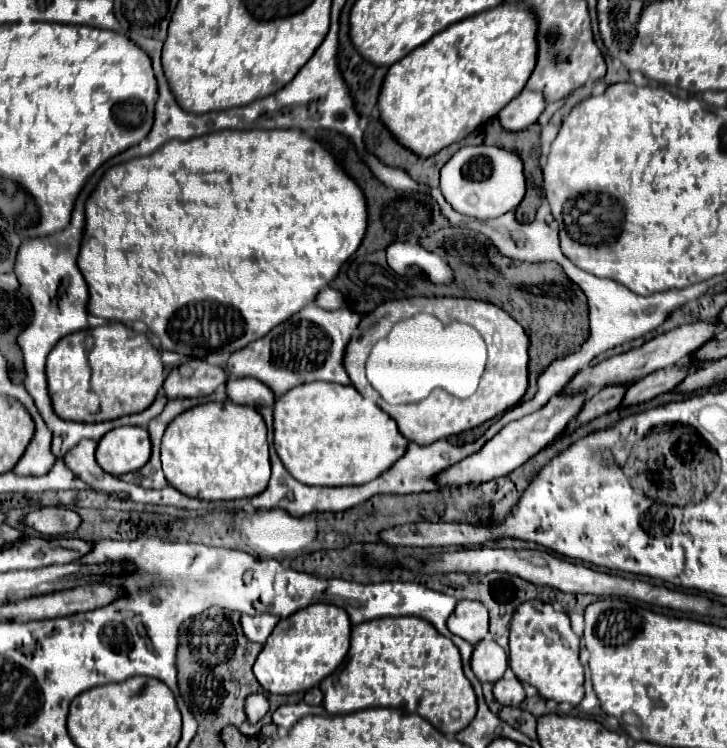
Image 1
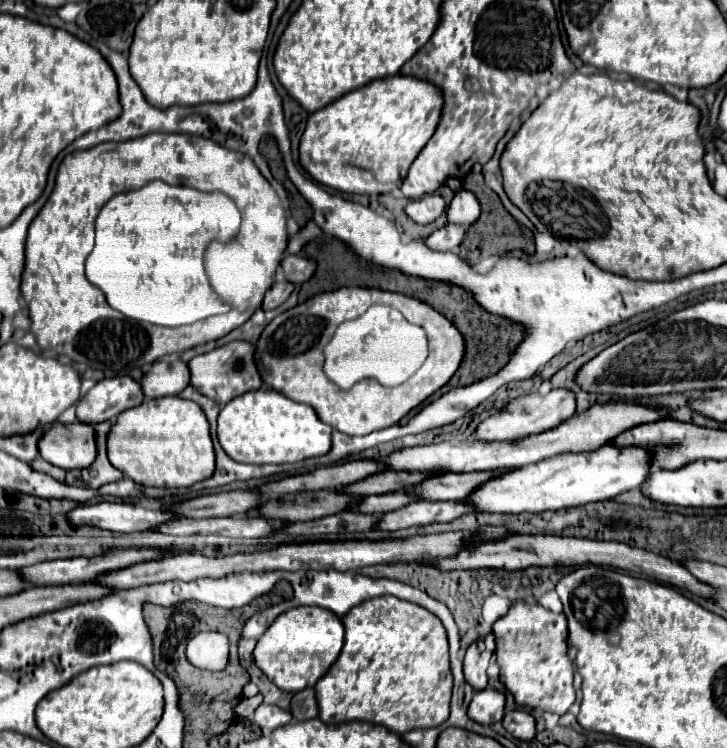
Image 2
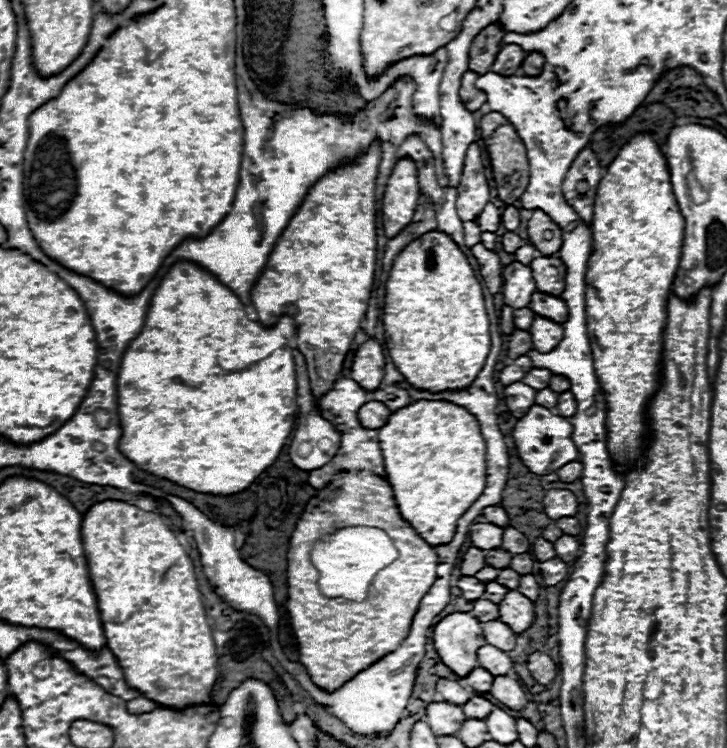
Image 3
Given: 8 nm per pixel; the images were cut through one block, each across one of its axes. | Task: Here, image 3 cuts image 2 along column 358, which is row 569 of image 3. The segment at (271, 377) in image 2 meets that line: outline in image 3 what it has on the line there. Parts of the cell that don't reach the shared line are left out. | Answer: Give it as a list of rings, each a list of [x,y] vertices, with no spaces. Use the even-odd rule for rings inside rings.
[[[340,472],[336,474],[336,480],[332,480],[324,490],[318,490],[318,494],[306,504],[304,514],[296,522],[296,530],[290,538],[288,546],[288,616],[292,630],[296,634],[296,642],[300,648],[300,662],[308,668],[312,680],[324,688],[324,690],[336,690],[350,678],[354,678],[358,672],[366,670],[370,664],[386,656],[392,648],[396,648],[404,638],[408,636],[408,628],[412,622],[412,614],[418,610],[420,600],[424,594],[430,590],[430,586],[436,580],[436,566],[438,566],[438,554],[436,550],[416,534],[416,530],[402,520],[402,514],[396,506],[392,486],[388,478],[378,476],[378,474],[364,474],[364,472]],[[346,526],[376,526],[384,530],[394,546],[398,548],[398,558],[396,562],[388,564],[380,574],[372,580],[372,586],[368,590],[368,598],[364,602],[352,602],[352,600],[342,600],[342,598],[326,598],[320,588],[318,588],[318,570],[310,564],[310,550],[314,542],[324,536],[332,534],[340,528]]]

